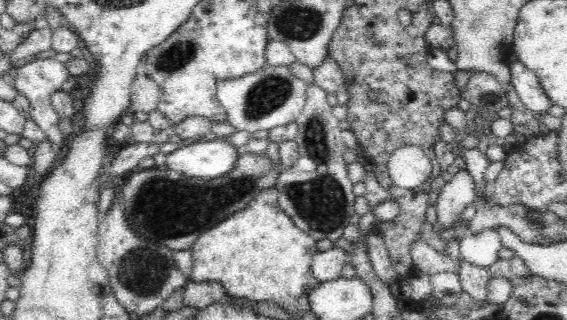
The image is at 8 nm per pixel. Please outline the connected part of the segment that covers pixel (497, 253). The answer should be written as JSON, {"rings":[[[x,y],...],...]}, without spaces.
{"rings":[[[494,228],[469,232],[460,241],[460,256],[472,265],[488,267],[501,258],[504,250],[499,233]]]}

